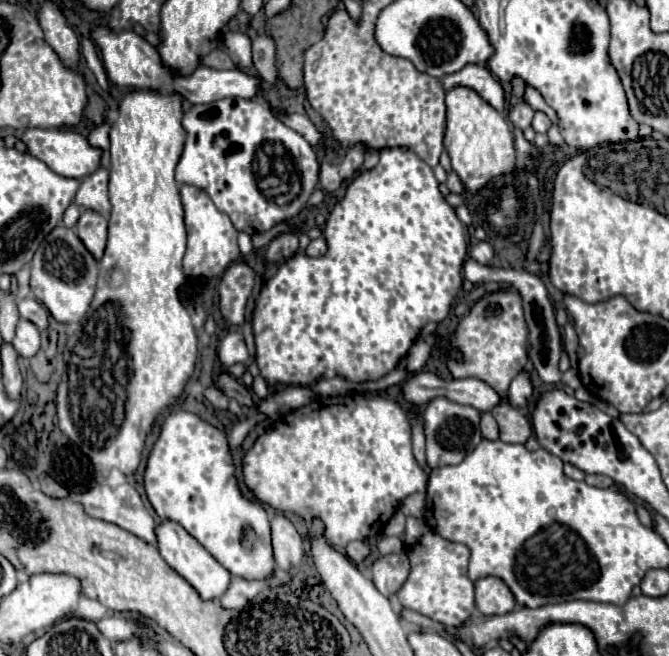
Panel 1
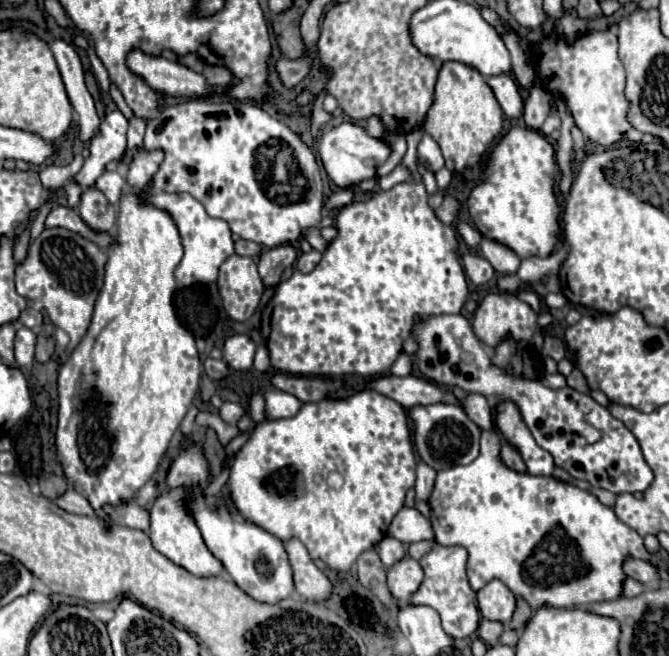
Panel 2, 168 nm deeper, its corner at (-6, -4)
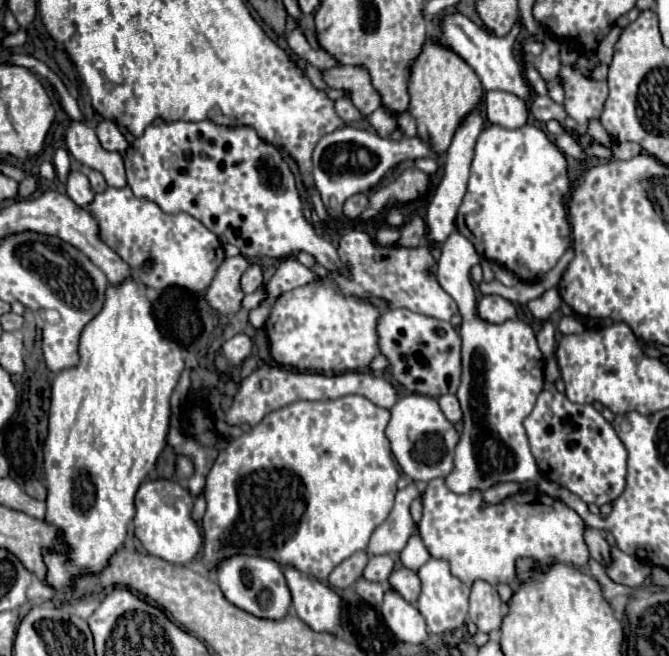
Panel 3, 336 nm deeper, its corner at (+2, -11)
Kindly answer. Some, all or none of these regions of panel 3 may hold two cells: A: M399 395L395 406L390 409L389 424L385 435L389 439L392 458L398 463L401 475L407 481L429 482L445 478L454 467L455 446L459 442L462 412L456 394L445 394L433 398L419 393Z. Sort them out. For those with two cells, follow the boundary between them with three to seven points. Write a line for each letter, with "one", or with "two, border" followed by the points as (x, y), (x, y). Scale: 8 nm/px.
A: two, border (437, 398), (436, 400), (442, 414), (451, 423), (457, 425)

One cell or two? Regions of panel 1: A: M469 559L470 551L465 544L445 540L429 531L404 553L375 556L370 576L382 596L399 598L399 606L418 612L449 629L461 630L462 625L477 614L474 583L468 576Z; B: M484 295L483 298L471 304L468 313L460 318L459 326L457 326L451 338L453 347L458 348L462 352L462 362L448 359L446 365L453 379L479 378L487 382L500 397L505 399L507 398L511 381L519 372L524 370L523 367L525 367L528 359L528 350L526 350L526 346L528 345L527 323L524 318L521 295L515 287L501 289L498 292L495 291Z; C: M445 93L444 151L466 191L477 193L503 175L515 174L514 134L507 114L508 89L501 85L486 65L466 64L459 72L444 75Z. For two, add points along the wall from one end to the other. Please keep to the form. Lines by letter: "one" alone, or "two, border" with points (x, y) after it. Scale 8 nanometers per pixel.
A: two, border (406, 550), (410, 570), (407, 579), (395, 593), (395, 597)
B: one
C: two, border (446, 91), (455, 85), (471, 87), (499, 112), (504, 114)

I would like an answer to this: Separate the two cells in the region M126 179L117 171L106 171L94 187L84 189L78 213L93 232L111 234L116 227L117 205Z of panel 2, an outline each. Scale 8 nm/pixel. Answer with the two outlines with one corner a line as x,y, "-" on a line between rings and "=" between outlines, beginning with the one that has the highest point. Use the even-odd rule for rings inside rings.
106,171
95,181
94,187
106,196
109,204
117,206
126,187
126,179
117,171
=
95,187
84,189
78,213
93,232
111,234
115,230
117,206
109,204

